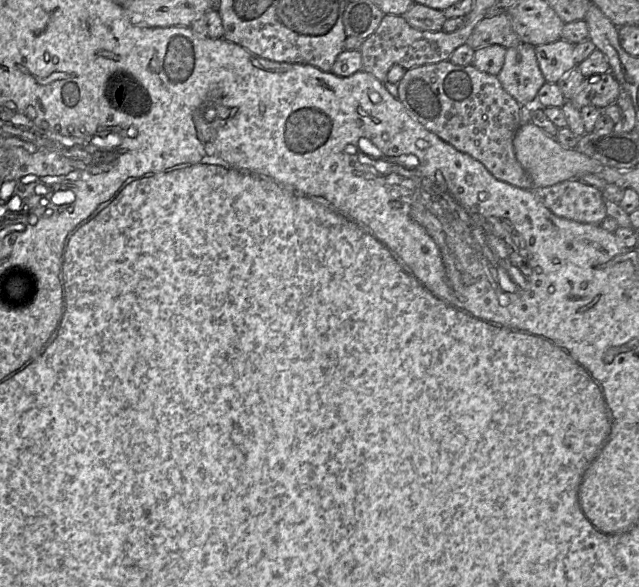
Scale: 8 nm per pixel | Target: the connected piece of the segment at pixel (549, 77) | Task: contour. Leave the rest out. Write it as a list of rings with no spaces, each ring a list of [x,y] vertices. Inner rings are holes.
[[[563,39],[535,46],[539,68],[548,83],[557,83],[577,64],[573,57],[575,45]]]

